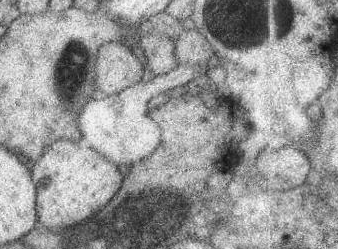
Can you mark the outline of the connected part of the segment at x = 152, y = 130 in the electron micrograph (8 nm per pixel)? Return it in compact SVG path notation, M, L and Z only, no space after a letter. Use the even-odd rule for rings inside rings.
M180 63L165 75L155 76L148 82L139 81L119 93L89 97L75 117L81 139L87 141L91 149L98 151L116 166L131 167L137 161L143 161L161 143L160 129L149 115L147 101L158 93L162 94L173 87L184 85L187 81L195 79L196 75L197 65Z

